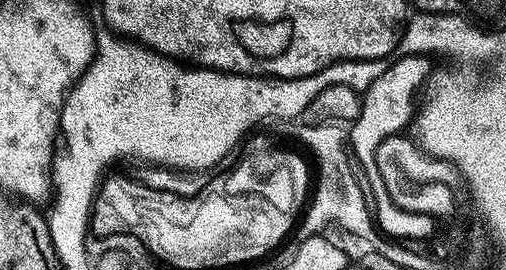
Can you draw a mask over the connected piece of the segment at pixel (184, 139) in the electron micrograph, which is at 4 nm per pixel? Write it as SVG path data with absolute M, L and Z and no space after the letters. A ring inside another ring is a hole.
M115 34L100 35L97 40L95 49L95 57L91 60L90 66L85 70L85 74L74 88L67 95L67 101L63 103L63 114L59 119L61 129L61 140L67 143L67 153L60 155L53 164L53 201L55 205L49 211L49 223L51 226L51 237L64 237L69 234L73 228L73 214L79 204L83 203L83 214L79 220L79 228L82 233L87 233L89 226L93 224L93 235L90 237L92 241L101 238L101 246L109 249L109 232L97 232L95 228L95 214L97 214L97 200L101 198L101 186L98 183L109 180L109 172L104 170L104 164L108 164L112 156L116 156L121 152L135 152L135 156L151 156L151 160L163 160L163 164L183 164L183 168L199 168L199 164L211 164L211 160L218 160L219 156L226 152L231 144L235 143L235 136L239 136L239 132L243 132L243 128L247 128L247 124L254 123L259 117L266 115L291 116L291 112L299 112L311 96L319 92L323 85L329 84L331 80L349 80L356 87L362 87L367 84L367 80L371 80L371 76L375 76L375 72L379 72L379 68L383 68L383 59L381 60L344 60L338 64L330 64L329 67L323 68L317 74L312 76L298 76L295 80L281 80L278 78L264 78L261 76L241 76L233 72L217 72L213 68L201 68L198 66L188 66L186 63L180 62L172 57L163 56L159 52L145 50L143 45L138 42L128 42L126 39L120 38Z

